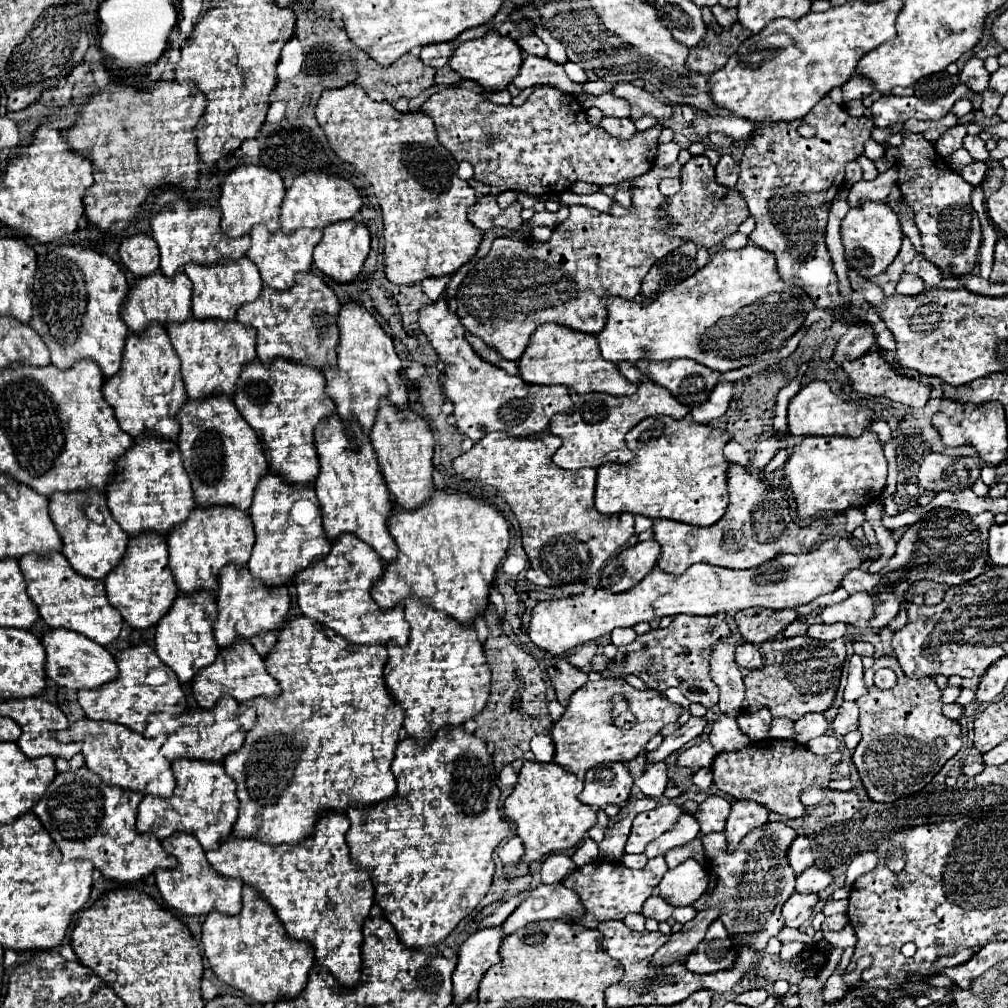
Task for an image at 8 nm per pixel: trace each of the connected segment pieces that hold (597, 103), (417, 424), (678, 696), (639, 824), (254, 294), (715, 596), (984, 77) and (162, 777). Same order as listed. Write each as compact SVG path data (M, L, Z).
M603 93L594 99L587 99L584 97L578 98L584 110L589 110L592 107L597 107L603 111L605 117L629 117L631 113L631 105L625 99L613 97L611 93Z
M381 399L379 413L369 433L369 439L375 447L383 477L387 481L387 487L395 503L403 509L417 509L423 503L427 503L429 495L435 491L431 479L431 471L433 471L431 459L433 459L435 439L429 423L409 407L397 409L389 399Z
M667 689L667 691L665 691L665 697L667 697L669 701L673 701L673 703L679 703L679 705L683 707L683 711L687 711L689 705L691 705L689 699L687 699L679 689Z
M671 801L671 805L659 805L657 809L637 815L625 845L625 853L643 853L645 845L663 835L665 831L669 831L679 815L681 809L675 801Z
M241 257L237 261L223 261L223 263L217 263L217 265L187 263L185 273L193 283L191 311L193 311L193 315L197 319L233 321L239 305L255 301L259 297L259 293L261 293L261 287L263 287L259 269L249 257Z
M831 537L823 541L817 549L803 555L779 555L769 563L735 571L725 567L713 567L707 563L691 565L681 575L669 575L661 569L653 569L641 583L633 589L613 595L609 589L597 589L595 593L581 593L569 599L541 601L533 609L529 637L531 641L549 651L551 655L563 655L565 651L583 645L587 641L599 639L617 627L633 627L641 621L653 623L661 617L673 617L679 613L687 615L735 615L745 607L767 607L767 609L787 609L813 601L819 595L833 593L847 571L863 563L859 549L849 541L849 537Z
M977 57L969 59L969 61L965 63L959 79L961 79L961 83L965 83L971 91L983 93L983 89L985 89L987 83L989 83L989 73L987 73L987 69L985 69L985 65L983 65L983 59L977 59Z
M85 719L85 731L81 743L83 743L85 765L93 773L97 773L105 783L161 797L173 793L175 775L171 771L171 763L159 753L161 747L155 743L155 739L145 739L141 733L133 733L131 729L119 723Z

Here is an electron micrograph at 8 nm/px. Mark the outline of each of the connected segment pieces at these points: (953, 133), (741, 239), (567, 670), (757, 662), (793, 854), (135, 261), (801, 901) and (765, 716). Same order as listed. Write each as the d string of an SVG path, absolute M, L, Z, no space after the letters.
M955 125L955 127L947 129L947 131L939 137L939 141L935 143L937 153L943 155L943 157L951 155L955 149L959 149L959 147L963 145L963 137L965 137L965 135L967 135L967 127L965 127L965 125Z
M733 233L733 237L727 237L723 241L723 247L725 249L743 249L745 245L749 243L749 237L743 235L743 233Z
M559 659L553 667L547 669L555 693L557 693L557 701L567 707L569 705L569 697L571 693L575 693L579 687L583 687L587 683L587 673L579 671L577 667L573 667L567 659Z
M745 643L745 645L737 647L735 661L739 667L745 667L745 669L757 669L763 665L763 657L761 657L757 645L753 645L753 643Z
M797 837L789 851L787 851L787 861L791 865L791 869L801 875L809 865L813 865L813 853L811 853L811 847L809 847L809 839L807 837Z
M137 233L133 237L123 239L119 247L119 257L123 265L135 275L147 275L155 269L159 269L159 253L157 253L157 243L147 235L147 233Z
M793 893L789 897L789 901L785 903L785 907L783 907L785 925L793 927L793 929L801 929L811 919L817 901L819 901L817 893L809 893L809 895Z
M761 709L757 713L741 713L737 717L739 729L751 739L751 741L761 741L769 735L769 725L771 725L771 713L767 709Z

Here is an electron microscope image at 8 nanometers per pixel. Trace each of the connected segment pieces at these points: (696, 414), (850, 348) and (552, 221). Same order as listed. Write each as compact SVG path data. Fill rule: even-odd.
M719 381L717 389L713 389L709 401L705 405L699 405L697 409L691 411L693 421L709 423L709 421L721 417L729 409L731 399L733 399L733 383L731 381Z
M853 325L853 329L849 329L837 341L835 351L833 351L833 361L837 365L841 365L843 361L853 361L853 359L867 355L875 343L875 335L877 333L869 333L869 329L865 329L865 325Z
M563 205L557 213L549 213L549 211L541 211L533 215L533 223L535 225L545 225L549 229L555 229L555 225L559 225L561 221L565 221L565 217L569 215L569 209Z

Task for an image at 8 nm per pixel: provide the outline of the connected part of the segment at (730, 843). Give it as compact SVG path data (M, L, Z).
M733 801L731 813L727 817L725 837L727 837L727 851L735 851L745 835L753 829L767 823L769 811L753 801Z

